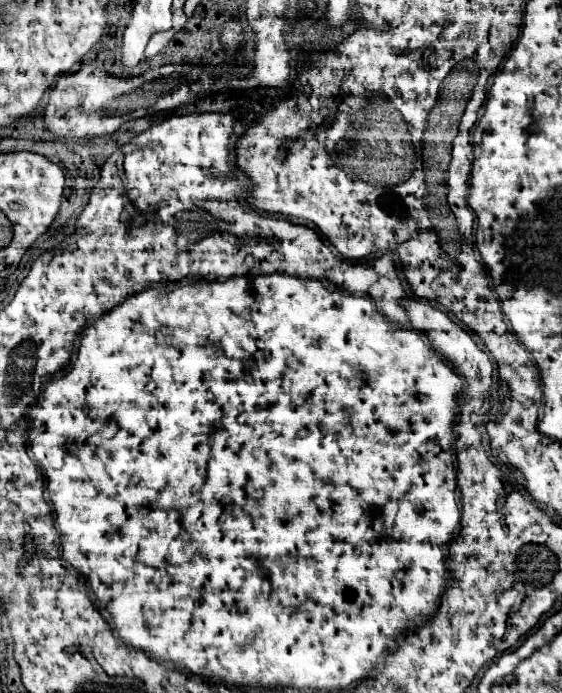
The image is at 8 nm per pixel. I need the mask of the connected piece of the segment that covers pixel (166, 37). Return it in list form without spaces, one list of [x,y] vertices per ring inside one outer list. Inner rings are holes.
[[[170,29],[170,31],[162,31],[162,33],[154,33],[154,37],[150,37],[150,41],[148,41],[148,47],[146,47],[146,51],[144,51],[144,55],[146,57],[154,57],[162,47],[166,47],[166,43],[174,37],[174,29]]]

